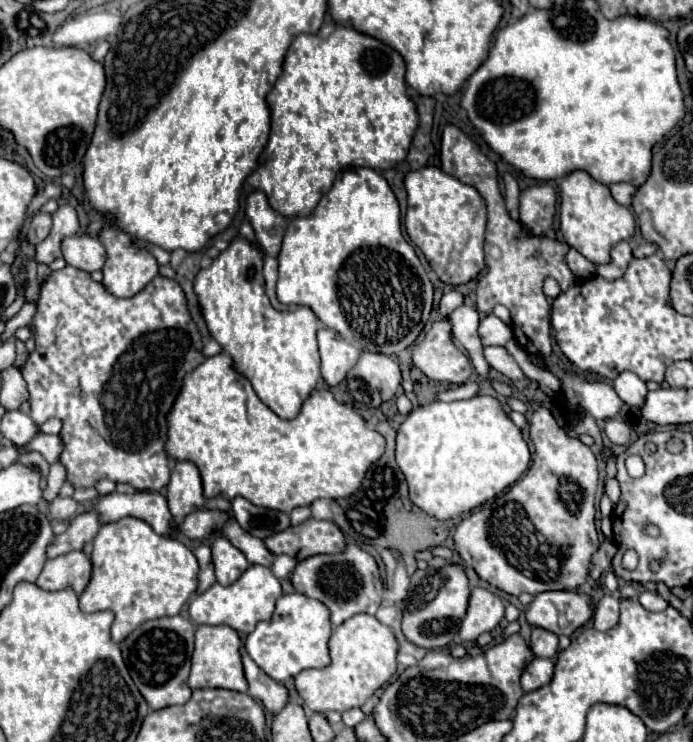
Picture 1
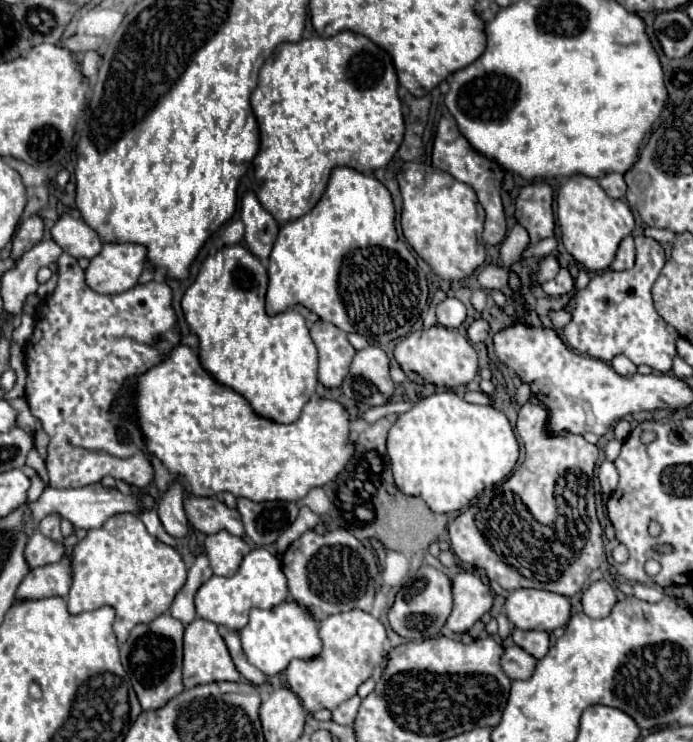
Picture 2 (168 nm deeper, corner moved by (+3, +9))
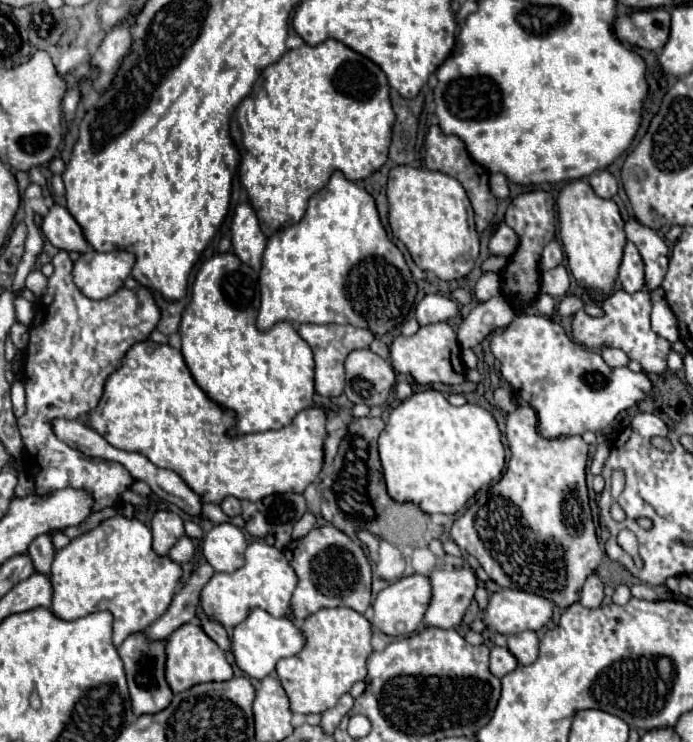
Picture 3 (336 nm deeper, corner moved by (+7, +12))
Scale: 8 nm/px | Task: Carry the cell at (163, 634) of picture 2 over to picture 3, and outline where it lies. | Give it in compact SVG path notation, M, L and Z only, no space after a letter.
M134 632L124 640L122 646L118 646L118 656L124 662L134 714L138 716L154 714L166 708L166 704L170 704L174 696L164 674L166 672L166 640L150 640L146 632Z

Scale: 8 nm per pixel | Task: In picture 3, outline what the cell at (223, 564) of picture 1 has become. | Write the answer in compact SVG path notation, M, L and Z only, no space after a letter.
M218 524L202 538L202 554L216 572L234 572L244 564L246 538L234 524Z

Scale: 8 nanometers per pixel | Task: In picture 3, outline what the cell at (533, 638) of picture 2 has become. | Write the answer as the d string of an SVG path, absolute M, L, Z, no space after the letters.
M520 632L508 636L508 650L518 658L520 664L532 664L538 658L538 636L536 632Z

